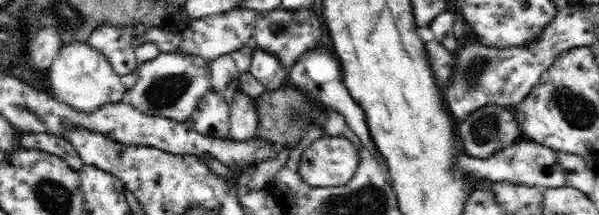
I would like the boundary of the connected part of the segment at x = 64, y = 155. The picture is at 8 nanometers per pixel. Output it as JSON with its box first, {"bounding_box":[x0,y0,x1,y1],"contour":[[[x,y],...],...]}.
{"bounding_box":[17,132,85,169],"contour":[[[23,132],[17,141],[22,150],[38,149],[48,154],[61,157],[72,169],[82,169],[85,164],[78,155],[76,148],[66,137],[58,137],[49,133],[28,133]]]}

